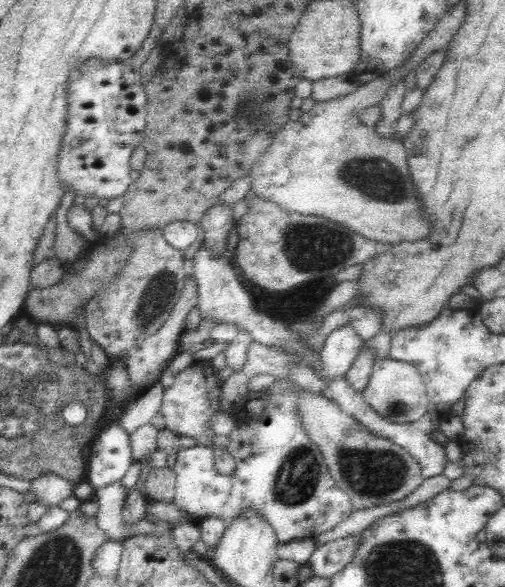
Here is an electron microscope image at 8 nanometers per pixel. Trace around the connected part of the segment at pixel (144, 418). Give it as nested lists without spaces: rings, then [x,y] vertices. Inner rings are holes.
[[[158,381],[154,382],[147,390],[124,409],[122,415],[118,417],[120,426],[126,431],[129,437],[142,427],[150,423],[151,419],[161,411],[163,404],[164,386]]]

